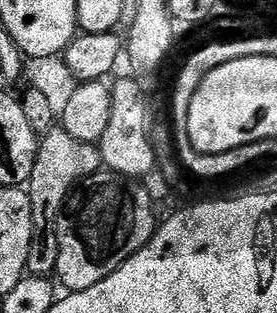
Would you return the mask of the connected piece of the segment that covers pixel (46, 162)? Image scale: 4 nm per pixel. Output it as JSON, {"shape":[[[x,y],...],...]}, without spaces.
{"shape":[[[61,126],[53,127],[40,139],[39,153],[33,166],[31,183],[25,188],[27,195],[31,197],[31,213],[33,214],[33,230],[35,231],[35,237],[29,250],[29,262],[27,263],[27,272],[30,275],[50,277],[54,273],[57,266],[57,226],[55,222],[59,219],[59,214],[63,211],[76,185],[86,180],[87,177],[96,175],[100,168],[98,147],[89,142],[81,142],[81,138],[73,138],[73,134],[69,134]]]}

